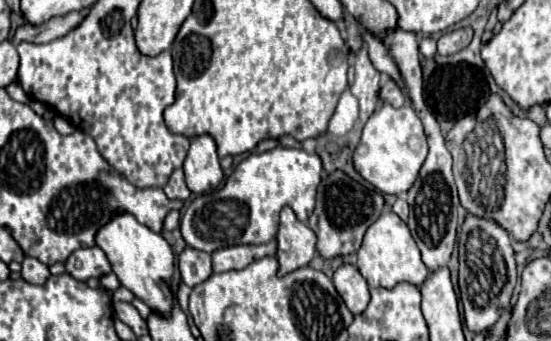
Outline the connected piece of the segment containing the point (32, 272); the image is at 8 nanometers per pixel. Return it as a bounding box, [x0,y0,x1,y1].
[22,256,50,284]

